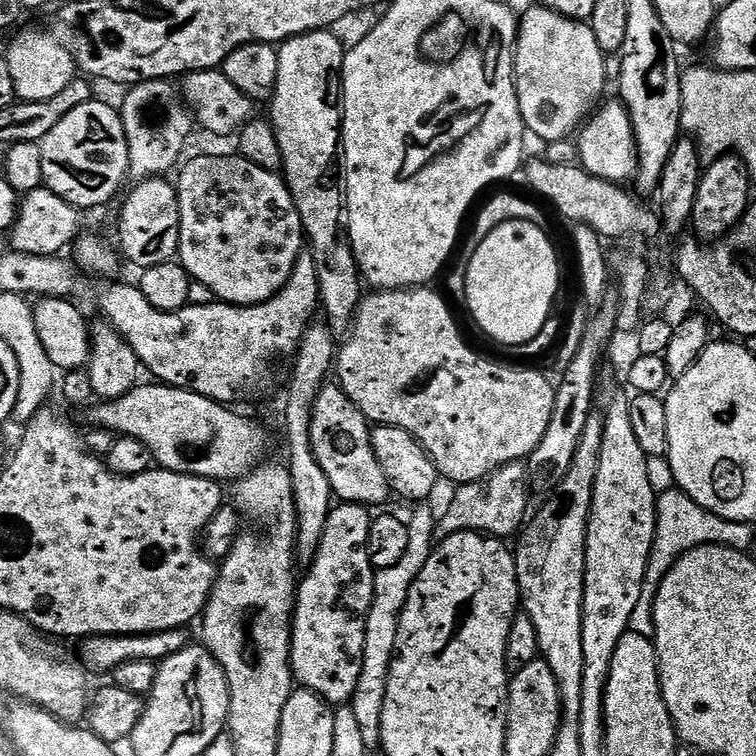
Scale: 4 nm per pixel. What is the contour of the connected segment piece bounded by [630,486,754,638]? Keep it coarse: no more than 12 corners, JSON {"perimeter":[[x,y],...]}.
{"perimeter":[[679,488],[656,497],[656,537],[631,631],[655,637],[656,591],[707,544],[742,553],[753,525],[724,520]]}

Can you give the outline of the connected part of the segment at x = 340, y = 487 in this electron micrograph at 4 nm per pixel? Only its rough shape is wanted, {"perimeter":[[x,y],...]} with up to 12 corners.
{"perimeter":[[324,386],[310,442],[341,501],[393,495],[369,421],[339,386]]}

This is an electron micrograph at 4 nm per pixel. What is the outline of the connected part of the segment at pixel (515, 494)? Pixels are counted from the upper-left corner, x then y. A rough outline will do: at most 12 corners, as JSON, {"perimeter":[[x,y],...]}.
{"perimeter":[[523,463],[459,485],[441,537],[515,537],[529,515]]}

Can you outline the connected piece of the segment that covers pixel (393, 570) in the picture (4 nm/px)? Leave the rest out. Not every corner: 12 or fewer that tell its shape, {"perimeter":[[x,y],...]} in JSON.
{"perimeter":[[434,520],[407,521],[406,554],[375,573],[362,654],[391,657],[400,611],[432,553]]}

